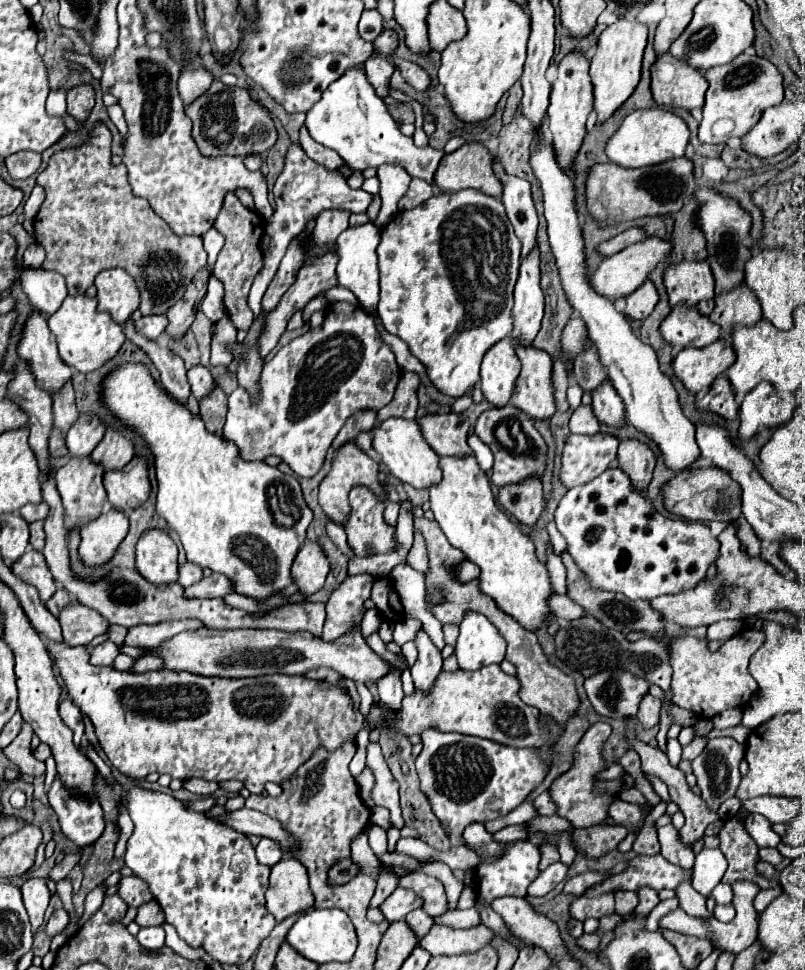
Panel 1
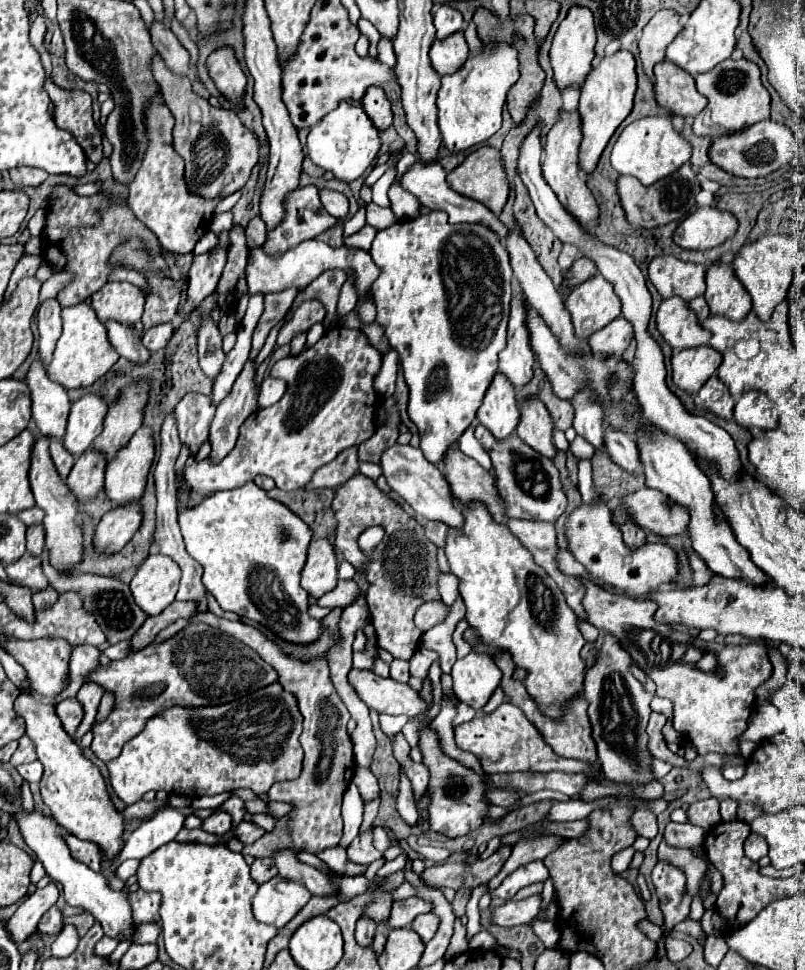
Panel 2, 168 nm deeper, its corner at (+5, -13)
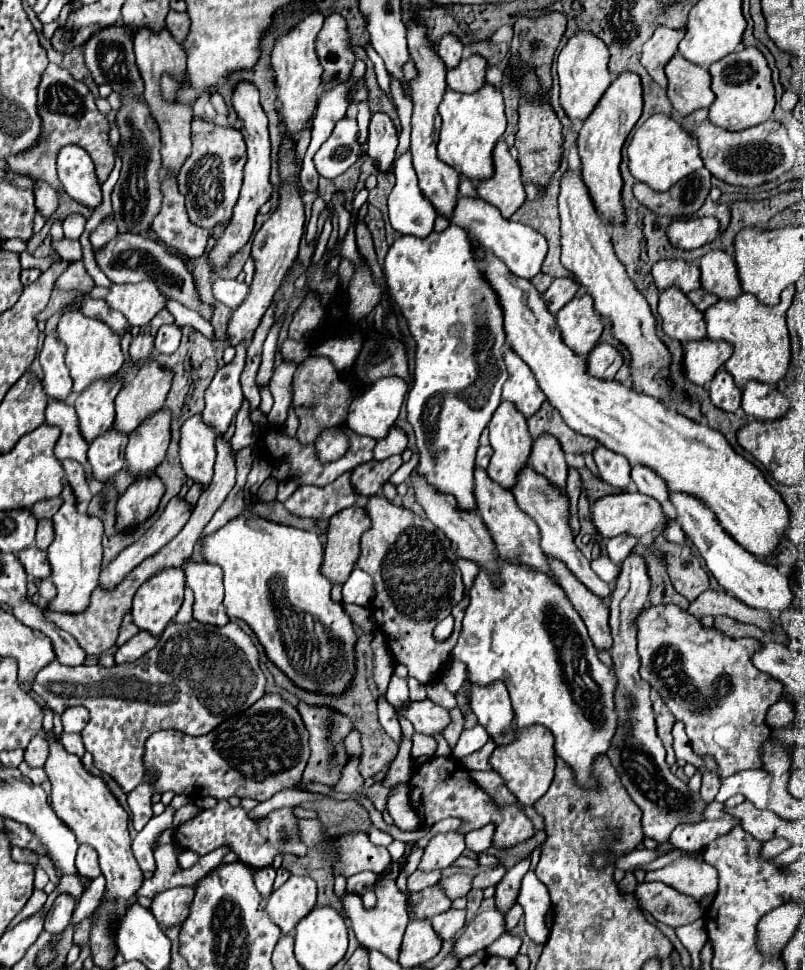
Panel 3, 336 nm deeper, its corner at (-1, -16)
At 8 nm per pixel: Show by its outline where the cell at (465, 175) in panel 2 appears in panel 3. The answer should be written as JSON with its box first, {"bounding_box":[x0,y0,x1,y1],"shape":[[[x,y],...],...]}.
{"bounding_box":[477,142,525,218],"shape":[[[499,142],[495,146],[493,160],[495,160],[495,176],[479,182],[477,192],[485,202],[497,206],[503,218],[511,218],[525,202],[525,188],[521,184],[519,162],[509,154],[505,142]]]}

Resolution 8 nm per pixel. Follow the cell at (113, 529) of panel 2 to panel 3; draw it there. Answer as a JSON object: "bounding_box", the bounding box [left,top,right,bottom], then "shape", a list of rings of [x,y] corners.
{"bounding_box":[117,474,165,530],"shape":[[[157,474],[133,480],[133,484],[117,502],[117,528],[129,530],[145,522],[157,510],[163,494],[165,486]]]}

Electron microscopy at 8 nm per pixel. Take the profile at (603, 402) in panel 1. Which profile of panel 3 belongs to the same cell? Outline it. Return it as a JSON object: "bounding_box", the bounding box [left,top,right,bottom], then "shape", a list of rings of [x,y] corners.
{"bounding_box":[631,466,669,504],"shape":[[[635,466],[631,470],[631,480],[633,480],[637,492],[655,498],[659,504],[665,504],[669,500],[667,486],[663,484],[663,480],[653,470],[649,470],[645,466]]]}

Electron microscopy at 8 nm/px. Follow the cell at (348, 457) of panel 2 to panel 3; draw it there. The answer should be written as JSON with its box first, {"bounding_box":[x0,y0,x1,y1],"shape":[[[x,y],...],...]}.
{"bounding_box":[285,472,361,520],"shape":[[[349,472],[339,476],[331,486],[299,486],[287,500],[285,508],[293,516],[301,518],[323,518],[329,520],[333,514],[341,512],[347,506],[359,504],[361,498],[355,494],[353,486],[349,484]]]}

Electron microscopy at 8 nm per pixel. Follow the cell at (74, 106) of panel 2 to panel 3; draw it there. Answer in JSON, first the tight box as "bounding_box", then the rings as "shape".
{"bounding_box":[5,64,115,192],"shape":[[[49,64],[45,72],[41,74],[41,82],[37,90],[39,90],[37,102],[39,102],[39,112],[41,112],[41,122],[43,122],[41,140],[29,152],[23,152],[21,156],[7,156],[5,158],[7,166],[13,168],[15,172],[25,172],[33,176],[35,180],[43,180],[51,184],[57,192],[63,192],[63,186],[59,184],[59,178],[55,176],[57,152],[61,146],[77,144],[83,150],[87,150],[87,154],[91,156],[95,164],[97,180],[99,184],[103,184],[115,166],[115,148],[109,142],[109,128],[111,128],[109,120],[105,114],[97,110],[95,98],[89,92],[89,88],[83,82],[75,80],[65,68],[57,64]]]}

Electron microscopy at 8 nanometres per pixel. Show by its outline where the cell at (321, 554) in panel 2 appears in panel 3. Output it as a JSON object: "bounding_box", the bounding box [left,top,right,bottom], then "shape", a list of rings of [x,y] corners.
{"bounding_box":[321,504,371,584],"shape":[[[361,504],[337,512],[329,520],[325,560],[321,572],[335,584],[343,584],[361,554],[361,536],[371,528],[371,520]]]}

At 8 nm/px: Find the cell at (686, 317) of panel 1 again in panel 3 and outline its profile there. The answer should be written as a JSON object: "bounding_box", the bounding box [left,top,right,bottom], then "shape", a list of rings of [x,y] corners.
{"bounding_box":[659,288,705,344],"shape":[[[669,288],[659,296],[659,314],[663,318],[663,332],[681,344],[705,338],[705,318],[693,308],[693,302],[679,290]]]}

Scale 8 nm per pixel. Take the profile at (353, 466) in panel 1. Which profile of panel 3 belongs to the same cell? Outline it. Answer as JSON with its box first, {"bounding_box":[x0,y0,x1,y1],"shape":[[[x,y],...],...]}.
{"bounding_box":[357,498,465,684],"shape":[[[369,498],[365,510],[373,526],[361,538],[361,558],[357,560],[357,568],[375,580],[377,596],[371,602],[371,612],[377,626],[387,636],[393,658],[409,668],[409,676],[417,678],[421,684],[431,684],[439,680],[451,656],[445,646],[447,642],[433,640],[433,628],[451,614],[453,604],[457,606],[465,594],[461,570],[455,560],[457,552],[453,542],[427,518],[421,518],[419,524],[411,510],[395,506],[387,498]]]}

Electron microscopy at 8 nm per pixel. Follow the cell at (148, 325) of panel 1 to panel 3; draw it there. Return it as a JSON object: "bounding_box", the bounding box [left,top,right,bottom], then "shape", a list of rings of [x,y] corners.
{"bounding_box":[155,324,181,354],"shape":[[[175,324],[169,326],[161,326],[155,338],[155,350],[161,354],[171,354],[179,348],[181,342],[181,328]]]}

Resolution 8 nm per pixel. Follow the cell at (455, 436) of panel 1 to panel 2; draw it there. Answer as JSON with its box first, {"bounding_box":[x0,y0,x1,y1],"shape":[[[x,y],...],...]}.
{"bounding_box":[441,443,507,523],"shape":[[[457,443],[451,445],[451,449],[447,449],[441,463],[445,469],[445,479],[449,481],[455,497],[459,497],[463,503],[473,501],[473,499],[483,501],[497,523],[507,521],[493,475],[489,471],[485,471],[471,457],[463,455]]]}

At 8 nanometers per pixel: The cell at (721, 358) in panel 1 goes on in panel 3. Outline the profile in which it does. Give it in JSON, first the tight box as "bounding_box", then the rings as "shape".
{"bounding_box":[683,340,733,386],"shape":[[[691,340],[683,344],[687,378],[699,386],[707,384],[715,372],[729,360],[733,346],[725,340]]]}

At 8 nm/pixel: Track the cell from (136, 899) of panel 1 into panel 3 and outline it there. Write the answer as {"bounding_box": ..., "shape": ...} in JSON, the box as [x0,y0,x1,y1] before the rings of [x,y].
{"bounding_box":[151,886,193,926],"shape":[[[193,886],[171,888],[153,898],[151,912],[161,926],[179,926],[189,914],[191,902],[193,902]]]}

